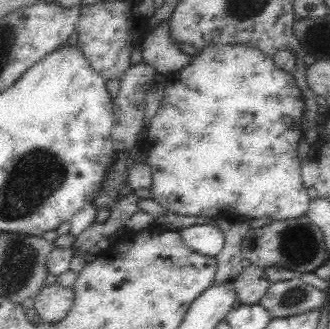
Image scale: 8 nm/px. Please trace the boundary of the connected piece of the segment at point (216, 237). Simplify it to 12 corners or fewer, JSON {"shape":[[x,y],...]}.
{"shape":[[214,223],[178,233],[187,247],[214,258],[225,245]]}

